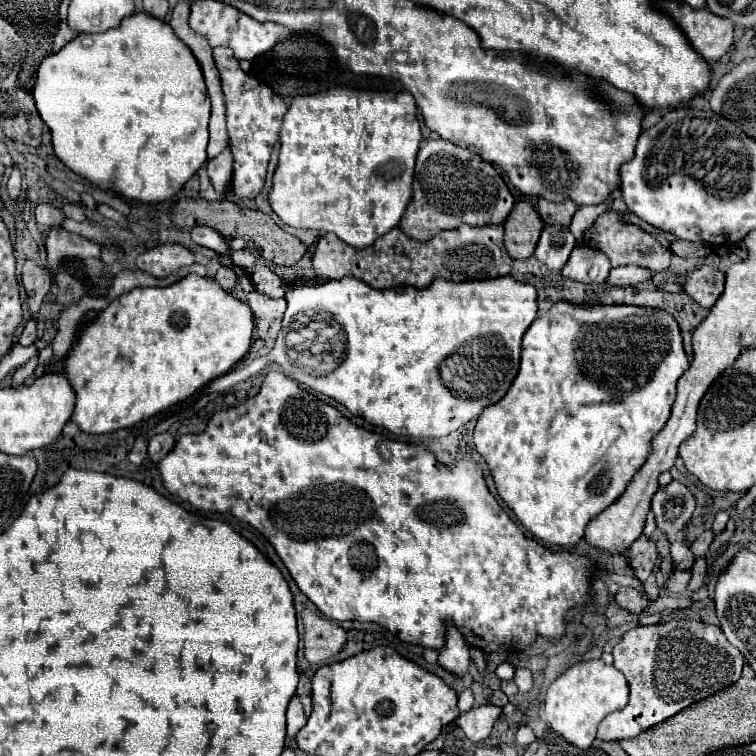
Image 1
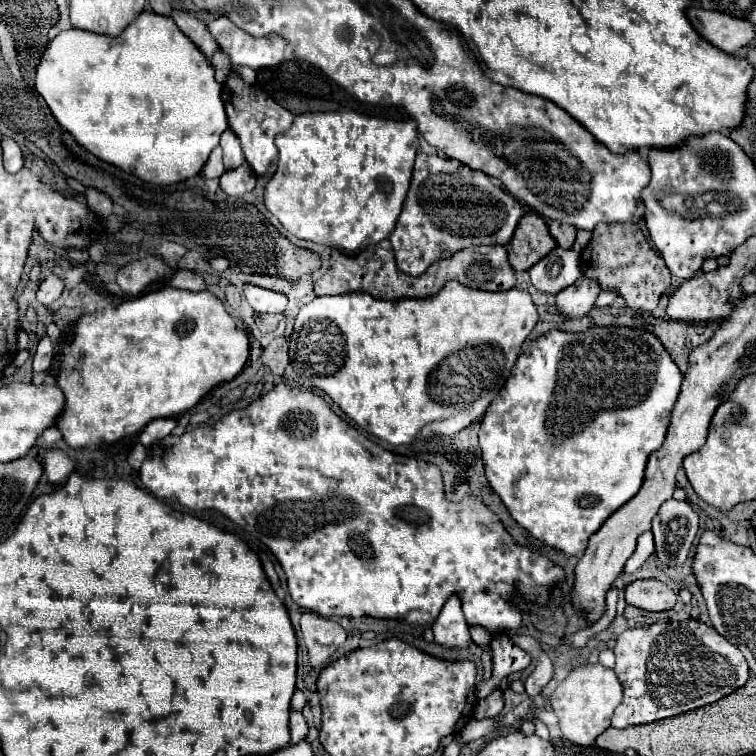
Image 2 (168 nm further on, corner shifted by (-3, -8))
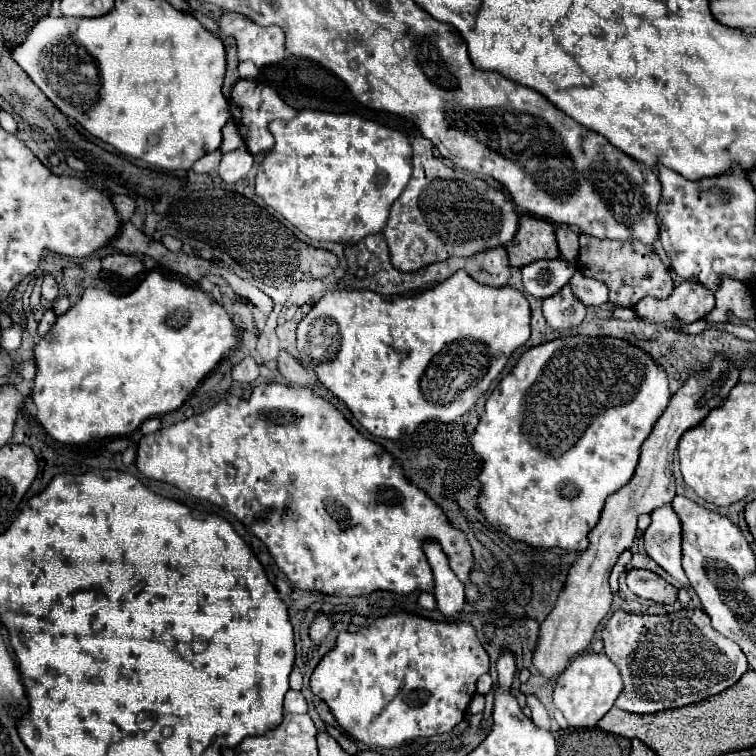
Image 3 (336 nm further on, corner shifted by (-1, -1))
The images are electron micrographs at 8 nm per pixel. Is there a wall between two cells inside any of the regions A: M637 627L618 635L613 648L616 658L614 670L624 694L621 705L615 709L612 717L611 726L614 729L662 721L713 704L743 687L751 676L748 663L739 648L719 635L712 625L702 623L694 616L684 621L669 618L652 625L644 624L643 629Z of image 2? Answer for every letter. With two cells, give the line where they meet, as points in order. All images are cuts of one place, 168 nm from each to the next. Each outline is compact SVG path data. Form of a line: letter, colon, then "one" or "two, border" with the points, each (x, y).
A: one

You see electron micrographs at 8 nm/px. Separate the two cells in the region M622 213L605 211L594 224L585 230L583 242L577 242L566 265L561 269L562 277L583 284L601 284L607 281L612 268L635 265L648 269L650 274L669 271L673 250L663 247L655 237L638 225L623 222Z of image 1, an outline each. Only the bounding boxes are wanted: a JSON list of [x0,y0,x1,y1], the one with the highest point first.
[[583,210,673,275],[561,242,612,284]]

